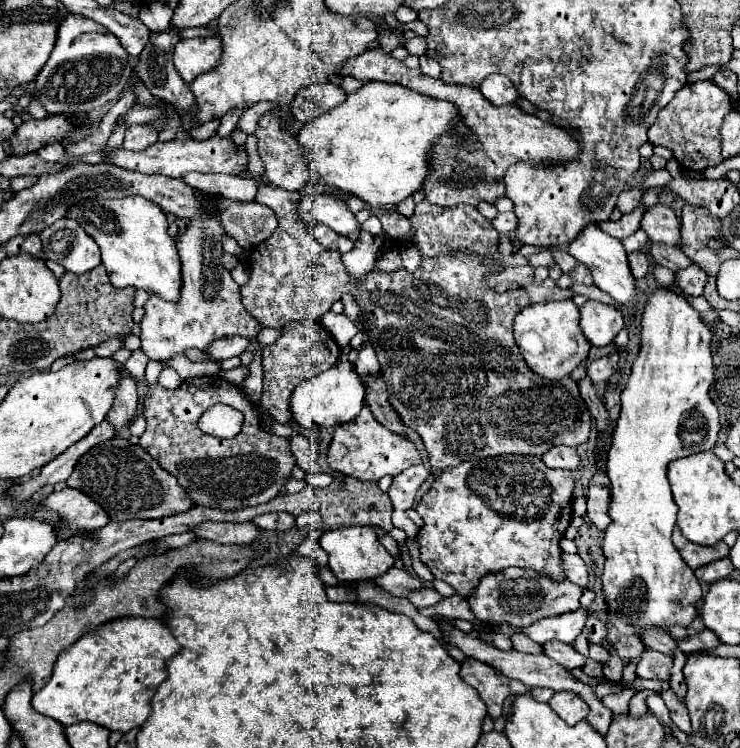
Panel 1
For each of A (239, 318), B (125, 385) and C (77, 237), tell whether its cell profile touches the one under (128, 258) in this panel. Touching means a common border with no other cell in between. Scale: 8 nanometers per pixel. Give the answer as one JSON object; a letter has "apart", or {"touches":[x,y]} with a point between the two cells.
{"A":{"touches":[180,275]},"B":"apart","C":{"touches":[87,234]}}

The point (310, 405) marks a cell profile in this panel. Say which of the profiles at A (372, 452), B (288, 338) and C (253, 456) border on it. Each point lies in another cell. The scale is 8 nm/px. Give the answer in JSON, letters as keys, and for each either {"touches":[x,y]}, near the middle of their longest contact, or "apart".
{"A":{"touches":[352,418]},"B":{"touches":[308,378]},"C":"apart"}

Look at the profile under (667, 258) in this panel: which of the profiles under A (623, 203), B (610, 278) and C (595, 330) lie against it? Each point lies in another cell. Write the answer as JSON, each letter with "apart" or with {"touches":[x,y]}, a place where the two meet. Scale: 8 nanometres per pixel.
{"A":"apart","B":"apart","C":"apart"}

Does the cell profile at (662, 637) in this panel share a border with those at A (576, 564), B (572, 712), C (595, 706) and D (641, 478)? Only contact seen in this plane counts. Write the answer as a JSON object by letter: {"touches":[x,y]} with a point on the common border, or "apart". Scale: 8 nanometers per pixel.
{"A":"apart","B":"apart","C":"apart","D":{"touches":[650,628]}}

